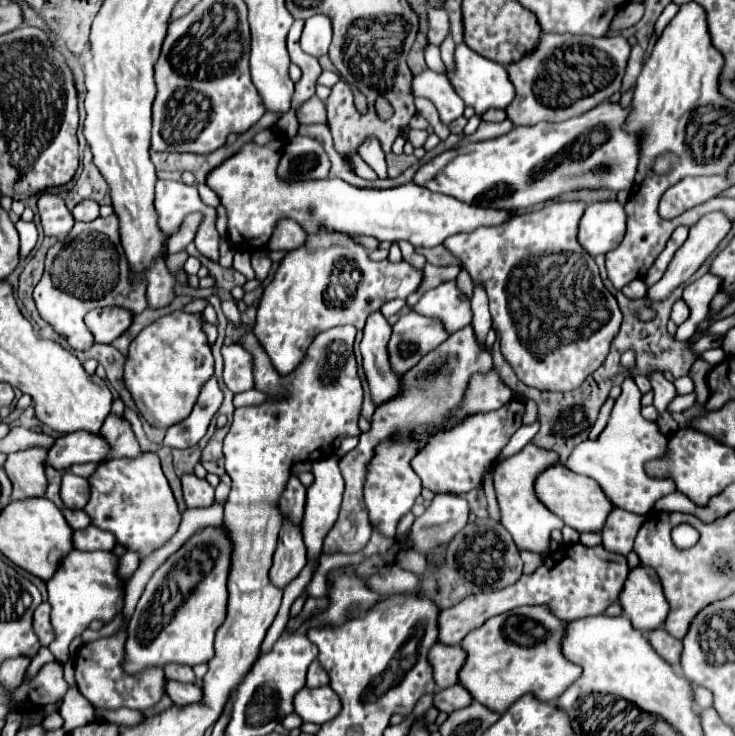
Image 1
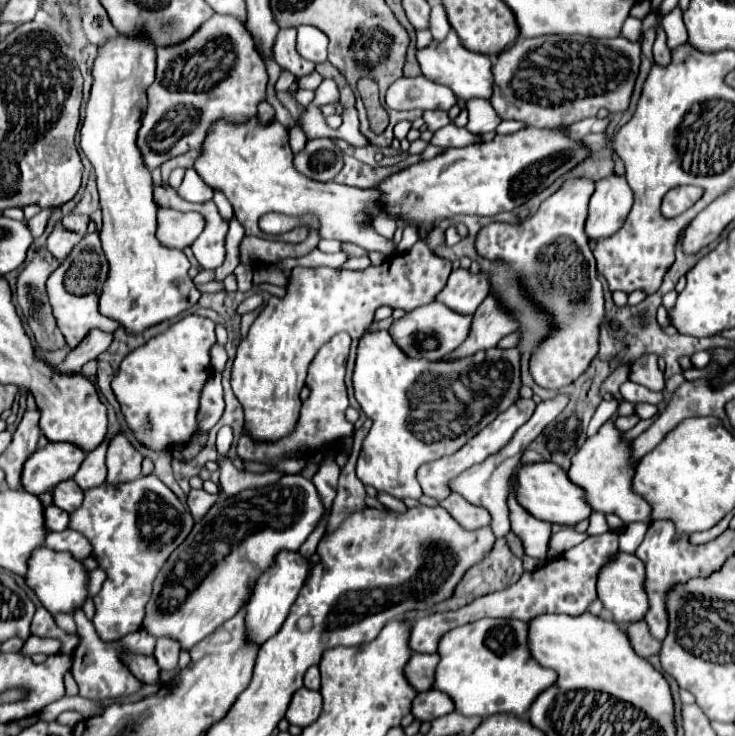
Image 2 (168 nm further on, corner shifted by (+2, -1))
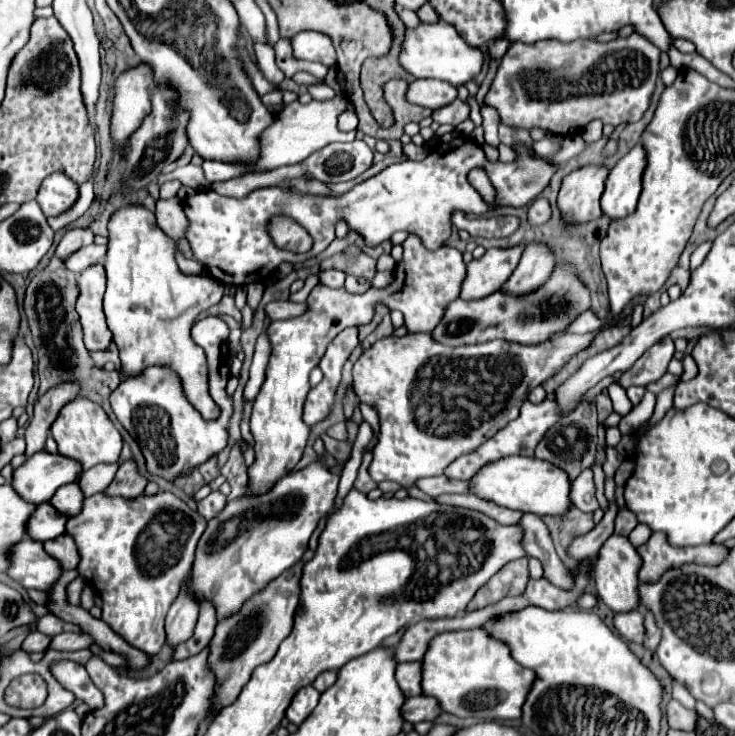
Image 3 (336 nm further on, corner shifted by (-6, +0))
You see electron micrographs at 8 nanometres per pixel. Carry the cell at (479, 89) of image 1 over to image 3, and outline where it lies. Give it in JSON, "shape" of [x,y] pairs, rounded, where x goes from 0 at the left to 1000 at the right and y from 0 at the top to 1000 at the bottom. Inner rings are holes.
{"shape":[[[595,30],[595,33],[573,33],[567,41],[554,38],[554,49],[543,82],[546,90],[565,106],[595,106],[616,117],[627,117],[649,106],[649,101],[657,92],[660,73],[652,65],[638,63],[614,33]]]}

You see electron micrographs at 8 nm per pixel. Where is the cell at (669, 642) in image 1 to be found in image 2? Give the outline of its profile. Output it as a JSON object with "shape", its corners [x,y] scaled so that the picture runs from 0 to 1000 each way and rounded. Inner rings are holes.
{"shape":[[[864,844],[864,846],[853,849],[850,860],[853,860],[856,871],[859,871],[859,879],[861,879],[864,887],[869,887],[872,893],[886,893],[886,890],[894,890],[894,887],[897,887],[899,871],[894,871],[894,868],[886,865],[878,844]]]}

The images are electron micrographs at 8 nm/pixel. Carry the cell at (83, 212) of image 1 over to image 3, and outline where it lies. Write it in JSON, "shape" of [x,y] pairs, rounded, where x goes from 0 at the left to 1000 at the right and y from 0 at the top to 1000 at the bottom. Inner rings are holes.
{"shape":[[[97,310],[97,313],[91,313],[91,315],[86,318],[86,323],[83,323],[83,329],[80,329],[75,345],[78,345],[83,353],[88,353],[97,342],[102,342],[102,340],[107,340],[113,332],[124,332],[124,329],[127,329],[127,315],[124,315],[121,310]]]}

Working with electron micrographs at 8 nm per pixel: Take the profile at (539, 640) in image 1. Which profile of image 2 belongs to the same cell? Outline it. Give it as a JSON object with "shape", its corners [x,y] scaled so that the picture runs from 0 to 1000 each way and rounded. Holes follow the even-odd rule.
{"shape":[[[652,841],[646,846],[622,852],[608,857],[597,871],[597,904],[592,906],[592,933],[608,942],[619,958],[619,966],[630,971],[649,971],[649,974],[668,974],[676,969],[701,969],[701,974],[712,977],[720,966],[720,958],[728,947],[750,933],[758,917],[750,909],[736,906],[717,882],[717,849],[701,841]]]}

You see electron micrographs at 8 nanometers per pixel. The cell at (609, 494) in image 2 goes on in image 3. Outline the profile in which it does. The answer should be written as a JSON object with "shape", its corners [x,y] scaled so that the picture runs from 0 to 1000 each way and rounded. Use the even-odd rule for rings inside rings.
{"shape":[[[796,636],[777,660],[777,682],[782,690],[790,690],[793,696],[810,696],[815,690],[815,682],[810,677],[810,655],[804,636]]]}

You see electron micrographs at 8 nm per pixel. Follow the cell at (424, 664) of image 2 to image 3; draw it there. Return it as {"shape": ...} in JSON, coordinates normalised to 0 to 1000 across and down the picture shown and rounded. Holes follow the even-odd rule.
{"shape":[[[546,899],[540,905],[537,921],[551,946],[570,946],[576,940],[573,916],[576,916],[576,899]]]}

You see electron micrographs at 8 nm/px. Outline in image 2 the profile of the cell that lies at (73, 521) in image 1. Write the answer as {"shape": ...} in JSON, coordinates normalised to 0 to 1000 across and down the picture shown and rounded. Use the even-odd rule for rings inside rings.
{"shape":[[[61,686],[59,702],[64,702],[64,721],[88,721],[94,713],[94,700],[75,686]]]}

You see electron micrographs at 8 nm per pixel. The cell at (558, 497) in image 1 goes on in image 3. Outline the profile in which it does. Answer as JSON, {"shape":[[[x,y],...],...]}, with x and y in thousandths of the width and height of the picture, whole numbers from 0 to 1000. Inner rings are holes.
{"shape":[[[695,620],[676,625],[673,630],[663,630],[663,636],[654,636],[649,647],[641,649],[641,668],[652,677],[671,679],[679,688],[706,696],[722,696],[731,701],[769,701],[780,688],[774,677],[777,652],[771,641],[733,622]]]}

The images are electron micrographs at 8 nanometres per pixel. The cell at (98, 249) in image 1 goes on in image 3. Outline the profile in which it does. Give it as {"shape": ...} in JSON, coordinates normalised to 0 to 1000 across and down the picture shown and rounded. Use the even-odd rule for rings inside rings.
{"shape":[[[118,370],[105,375],[107,405],[105,427],[116,454],[116,470],[121,478],[143,476],[154,465],[154,454],[143,440],[140,427],[140,399],[143,399],[143,375],[118,375]]]}

